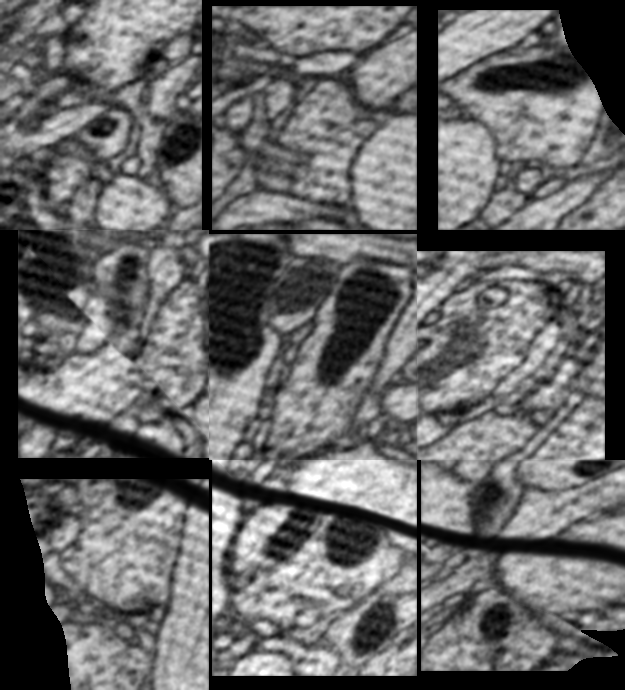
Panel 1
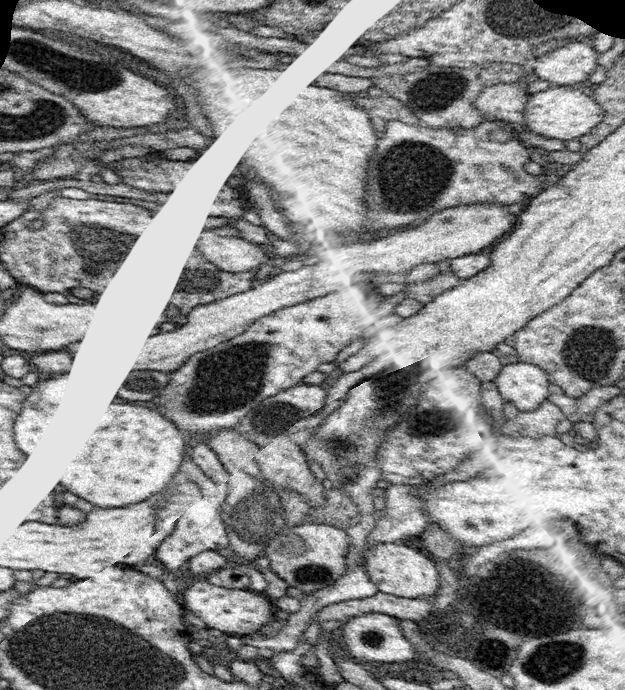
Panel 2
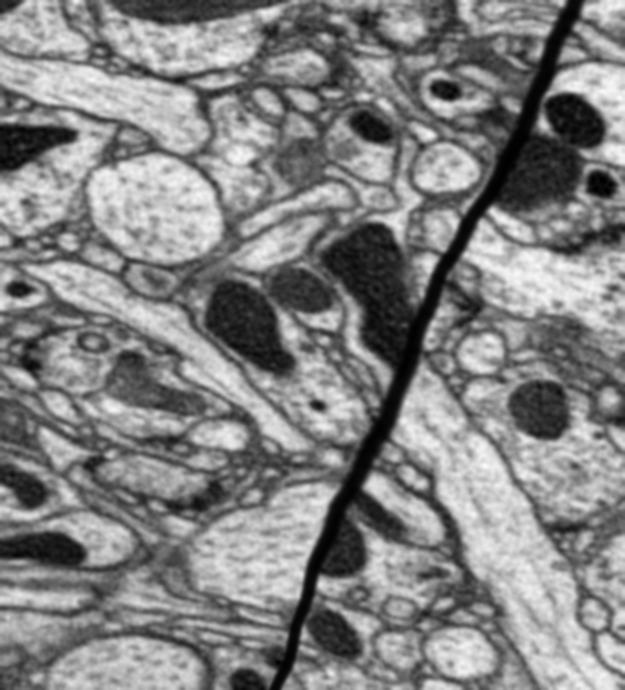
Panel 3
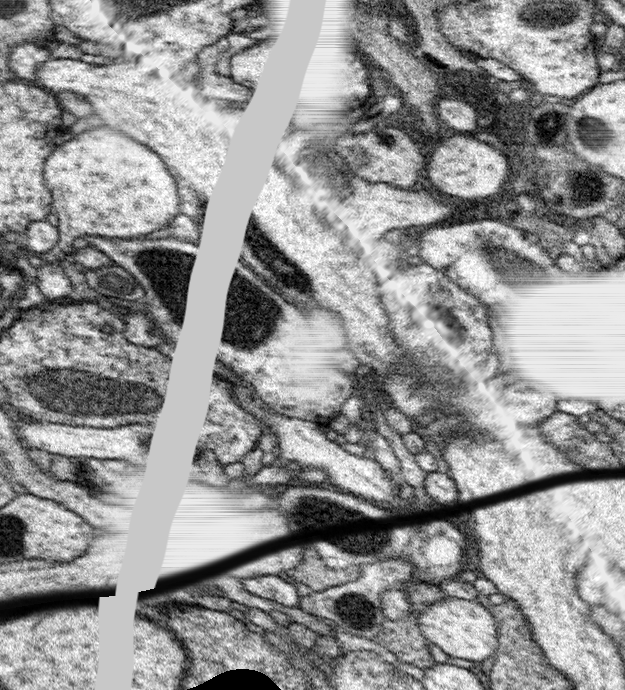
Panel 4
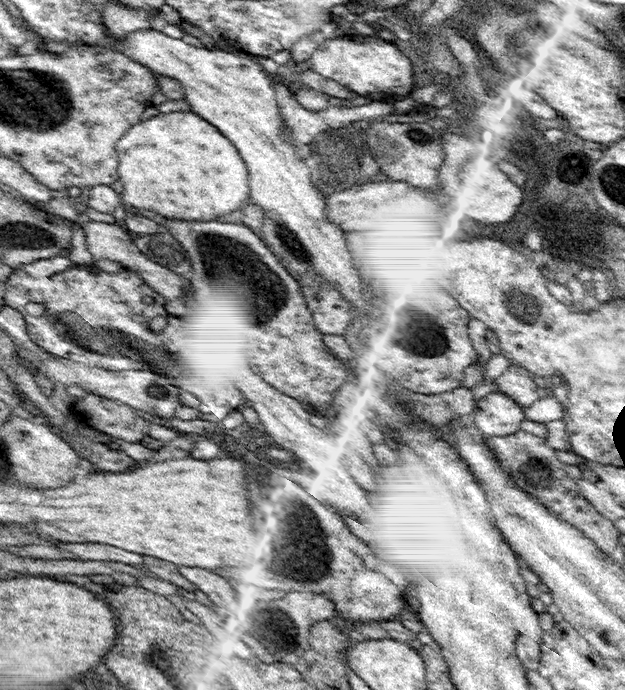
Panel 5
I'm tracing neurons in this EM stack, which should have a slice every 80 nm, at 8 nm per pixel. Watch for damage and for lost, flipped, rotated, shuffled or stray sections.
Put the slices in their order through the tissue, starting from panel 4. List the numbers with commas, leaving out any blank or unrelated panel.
4, 5, 2, 3, 1

